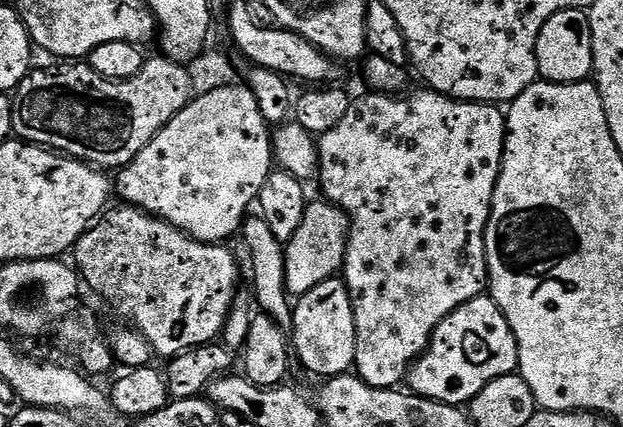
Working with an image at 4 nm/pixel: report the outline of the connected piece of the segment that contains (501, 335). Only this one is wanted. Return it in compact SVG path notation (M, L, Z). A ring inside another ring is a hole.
M490 295L474 297L437 326L427 349L411 366L409 389L417 397L463 407L493 379L515 373L518 367L517 339L505 315Z

